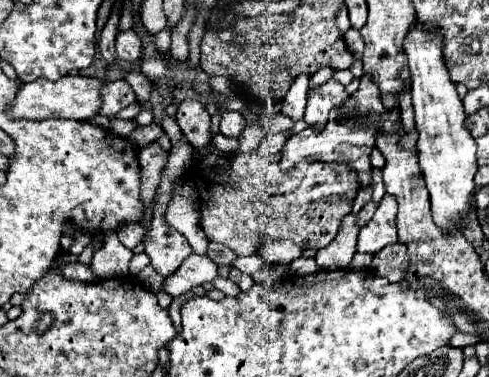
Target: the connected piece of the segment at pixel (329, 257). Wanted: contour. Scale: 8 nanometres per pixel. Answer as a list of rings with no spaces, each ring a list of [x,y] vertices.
[[[347,214],[341,222],[341,228],[337,232],[337,238],[317,252],[315,260],[321,270],[347,270],[353,254],[357,252],[357,234],[359,224],[355,214]]]

